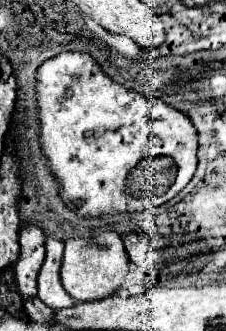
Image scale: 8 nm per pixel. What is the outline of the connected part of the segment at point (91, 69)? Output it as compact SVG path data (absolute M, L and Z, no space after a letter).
M63 52L63 54L57 54L57 56L49 58L47 62L43 62L37 68L35 78L37 78L35 90L37 90L37 112L39 112L39 116L37 116L37 120L39 120L39 144L41 144L43 156L49 164L49 170L51 170L53 178L61 186L63 204L69 206L71 210L77 210L79 216L83 216L83 218L101 218L101 216L119 214L119 212L153 210L161 204L165 204L169 198L173 198L189 182L189 178L193 178L195 168L197 168L197 132L195 132L191 120L183 112L177 112L175 108L171 108L169 104L165 104L161 100L141 98L137 92L131 92L131 90L115 84L109 76L105 76L101 72L101 68L97 66L97 62L91 56L81 54L81 52Z

